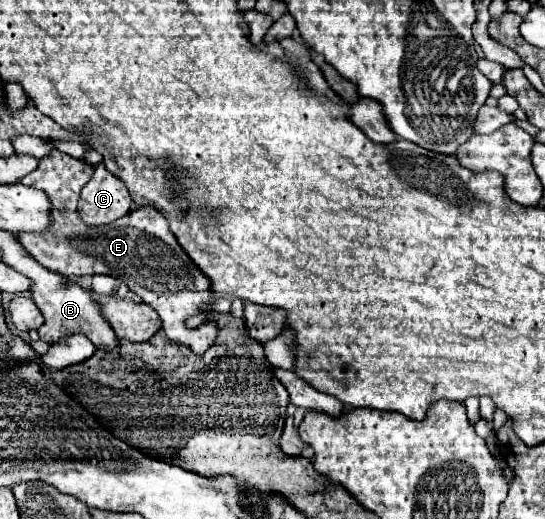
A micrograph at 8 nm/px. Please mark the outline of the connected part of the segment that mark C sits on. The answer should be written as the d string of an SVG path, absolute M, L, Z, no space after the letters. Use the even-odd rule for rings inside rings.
M102 163L96 165L96 171L94 171L92 179L84 185L78 200L80 219L84 219L84 223L88 223L88 227L108 225L112 221L124 217L130 209L132 209L132 199L128 195L128 189L124 187L124 183L120 183L120 179L116 179L116 175L112 175Z

